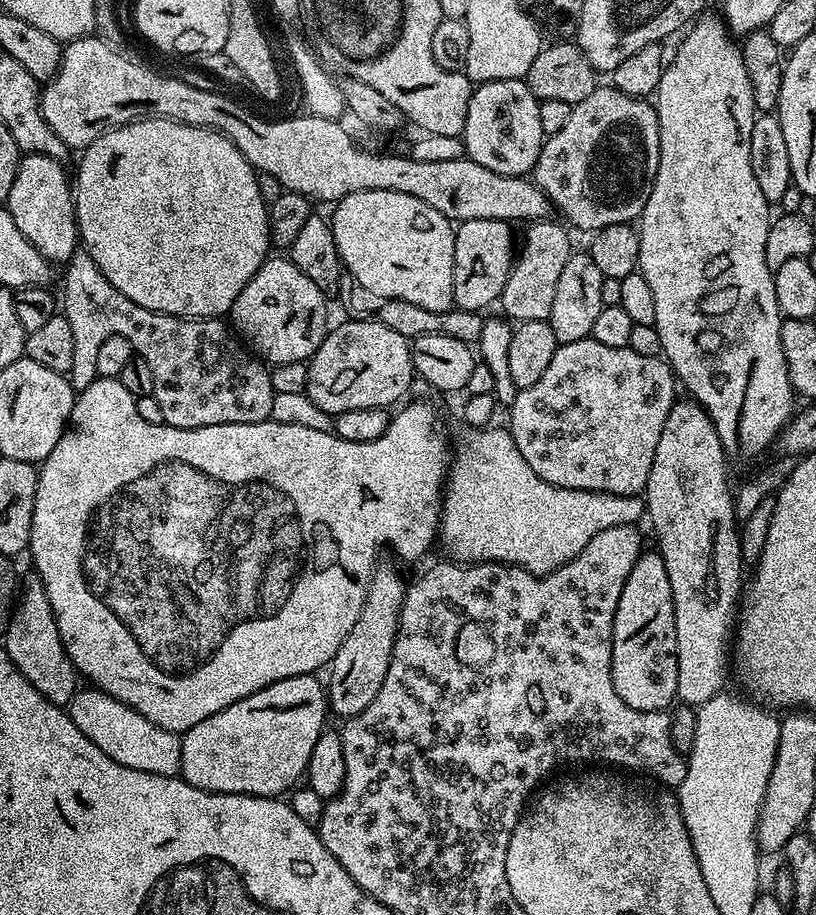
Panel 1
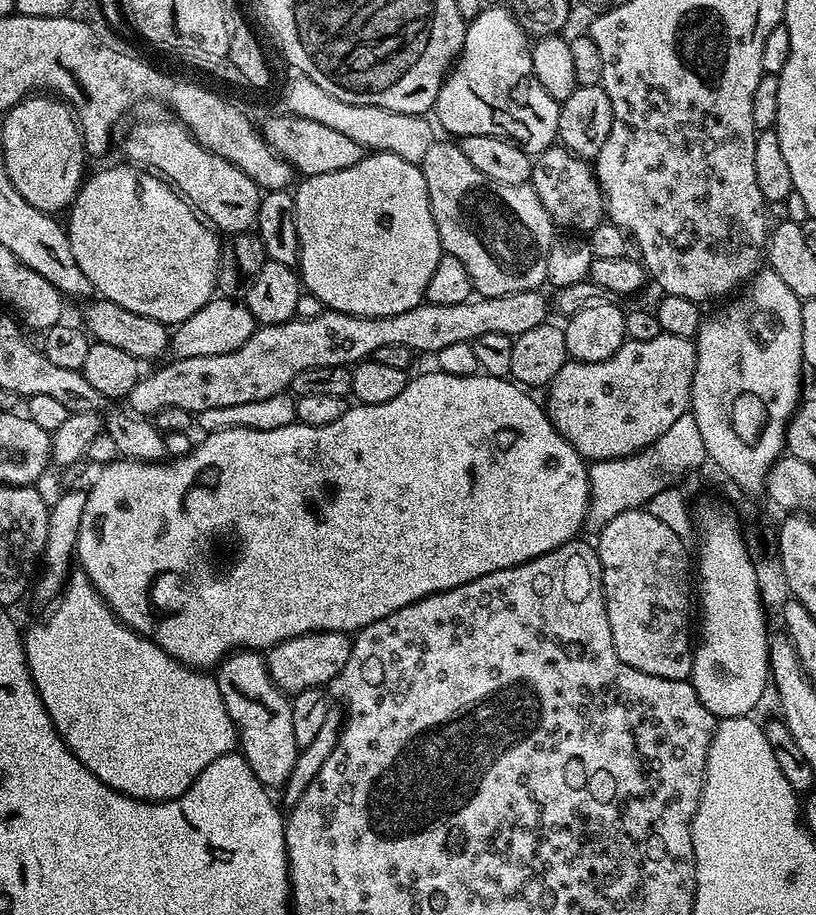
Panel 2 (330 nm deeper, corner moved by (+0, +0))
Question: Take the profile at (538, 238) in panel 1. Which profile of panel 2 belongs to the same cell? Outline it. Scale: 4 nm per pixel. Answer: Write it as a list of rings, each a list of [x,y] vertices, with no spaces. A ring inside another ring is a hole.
[[[444,140],[433,142],[430,150],[426,150],[426,158],[419,163],[426,178],[430,210],[438,226],[441,249],[466,266],[472,287],[481,297],[539,289],[540,283],[543,285],[547,281],[547,255],[554,241],[554,225],[546,214],[546,206],[542,206],[531,183],[506,185],[494,181],[474,168],[474,163],[462,154],[459,143]]]

